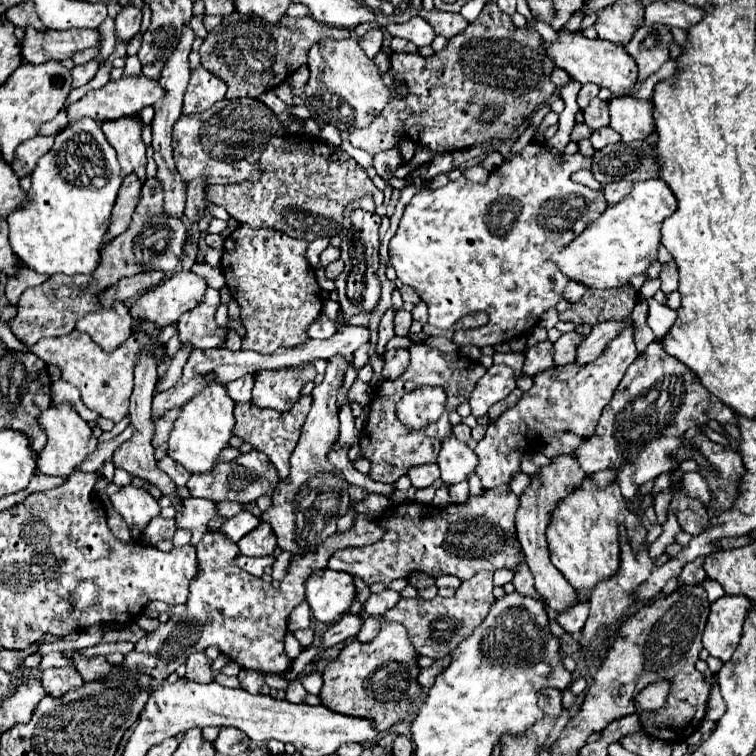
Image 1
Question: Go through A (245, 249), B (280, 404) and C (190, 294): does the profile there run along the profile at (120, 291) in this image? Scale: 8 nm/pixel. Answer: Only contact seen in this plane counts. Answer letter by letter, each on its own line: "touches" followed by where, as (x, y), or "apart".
A: apart
B: apart
C: touches (152, 287)

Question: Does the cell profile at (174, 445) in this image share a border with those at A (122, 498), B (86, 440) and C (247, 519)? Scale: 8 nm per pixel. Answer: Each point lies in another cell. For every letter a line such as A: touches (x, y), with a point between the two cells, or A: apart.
A: apart
B: apart
C: apart

